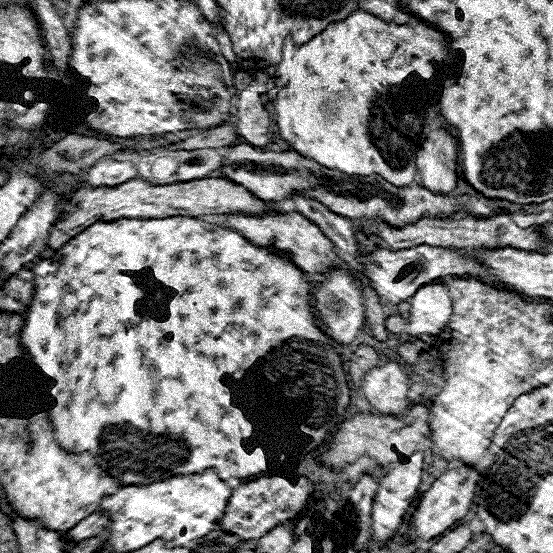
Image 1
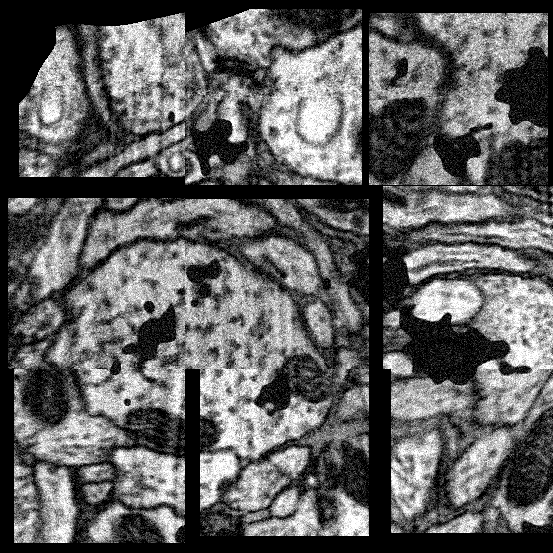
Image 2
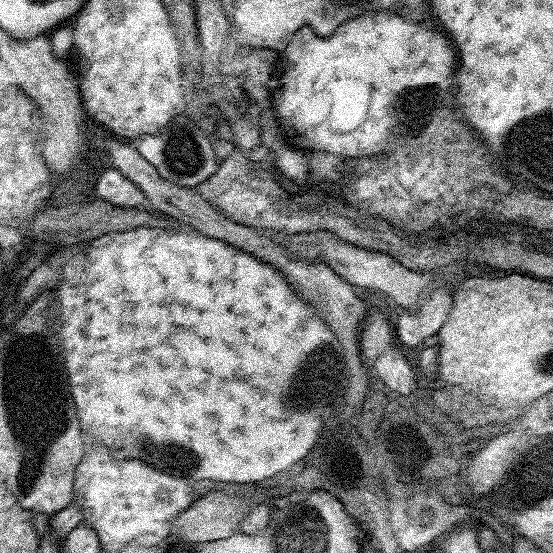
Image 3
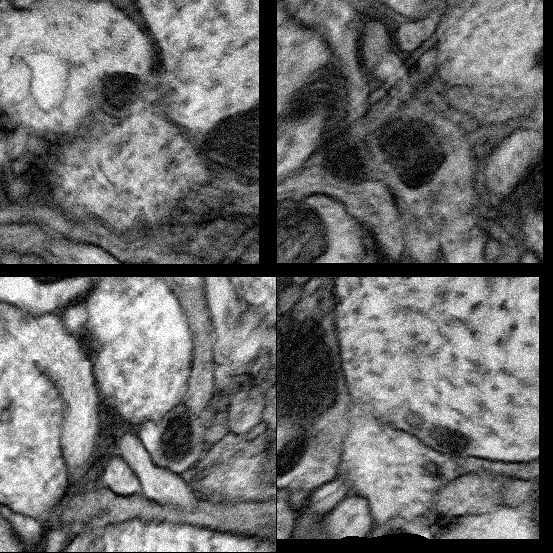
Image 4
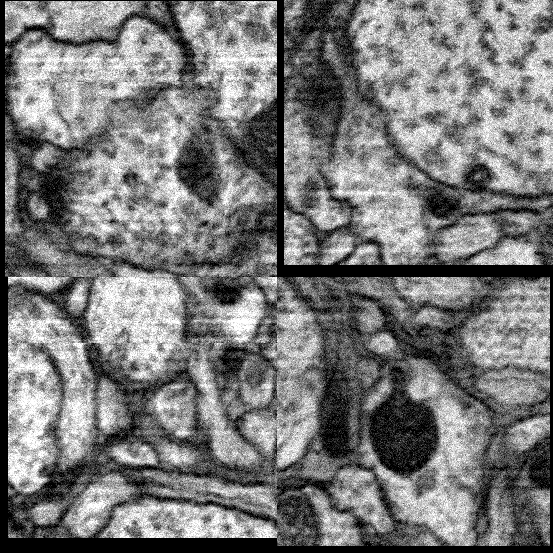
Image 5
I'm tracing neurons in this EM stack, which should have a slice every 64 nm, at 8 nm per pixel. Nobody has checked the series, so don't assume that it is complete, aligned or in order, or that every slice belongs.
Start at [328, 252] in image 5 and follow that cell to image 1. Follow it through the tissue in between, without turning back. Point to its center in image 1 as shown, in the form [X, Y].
[92, 527]

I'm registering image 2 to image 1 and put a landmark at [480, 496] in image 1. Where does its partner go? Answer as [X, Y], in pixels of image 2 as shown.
[496, 479]

